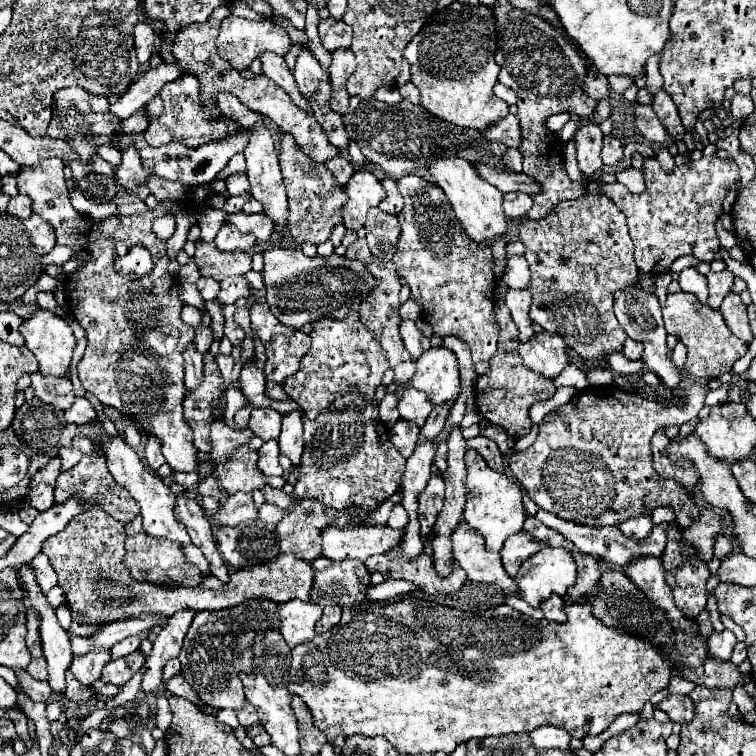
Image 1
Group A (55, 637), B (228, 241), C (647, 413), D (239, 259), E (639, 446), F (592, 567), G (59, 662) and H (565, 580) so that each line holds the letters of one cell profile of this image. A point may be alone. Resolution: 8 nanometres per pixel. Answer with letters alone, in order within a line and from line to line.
A G
B
C E
D
F
H

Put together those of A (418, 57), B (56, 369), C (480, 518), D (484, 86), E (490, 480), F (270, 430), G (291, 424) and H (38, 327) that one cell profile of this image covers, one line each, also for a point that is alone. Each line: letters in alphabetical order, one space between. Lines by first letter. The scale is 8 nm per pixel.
A D
B H
C E
F
G

